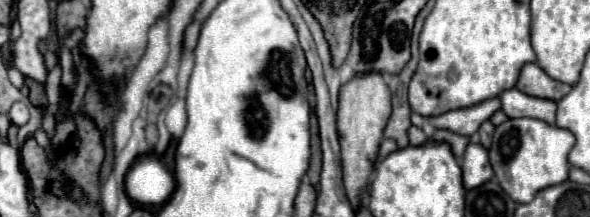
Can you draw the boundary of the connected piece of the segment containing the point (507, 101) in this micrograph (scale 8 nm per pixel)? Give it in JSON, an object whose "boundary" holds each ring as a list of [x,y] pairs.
{"boundary":[[[516,88],[500,94],[502,110],[508,118],[542,118],[542,122],[554,124],[556,102],[528,96]]]}

